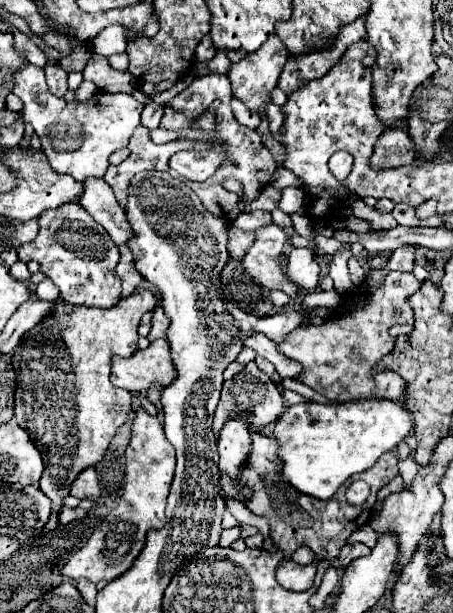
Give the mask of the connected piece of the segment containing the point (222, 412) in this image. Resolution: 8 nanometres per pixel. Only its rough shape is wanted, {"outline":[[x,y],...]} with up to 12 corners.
{"outline":[[249,362],[223,382],[213,434],[227,418],[251,430],[285,410],[279,388]]}

